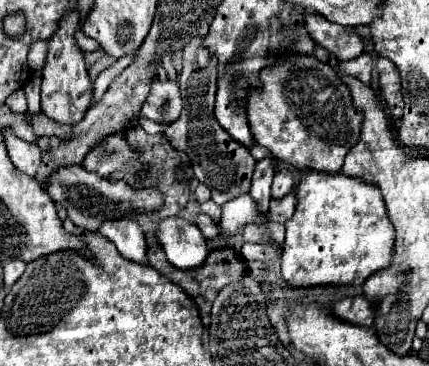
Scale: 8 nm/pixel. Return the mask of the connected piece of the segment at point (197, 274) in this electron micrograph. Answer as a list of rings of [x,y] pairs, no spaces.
[[[154,216],[154,218],[134,218],[134,220],[140,224],[140,228],[142,228],[144,236],[146,236],[148,264],[150,264],[152,268],[156,268],[160,274],[164,274],[166,278],[170,278],[174,284],[178,284],[188,296],[192,296],[202,316],[210,312],[210,306],[212,306],[212,298],[210,298],[210,296],[212,296],[212,294],[216,294],[220,288],[224,288],[224,286],[230,284],[232,280],[240,280],[240,278],[246,274],[246,262],[244,262],[234,250],[230,250],[230,248],[212,250],[212,252],[208,254],[208,260],[206,260],[198,270],[174,270],[174,266],[170,266],[170,264],[166,262],[166,256],[164,256],[162,248],[154,242],[154,222],[156,222],[158,218]]]

